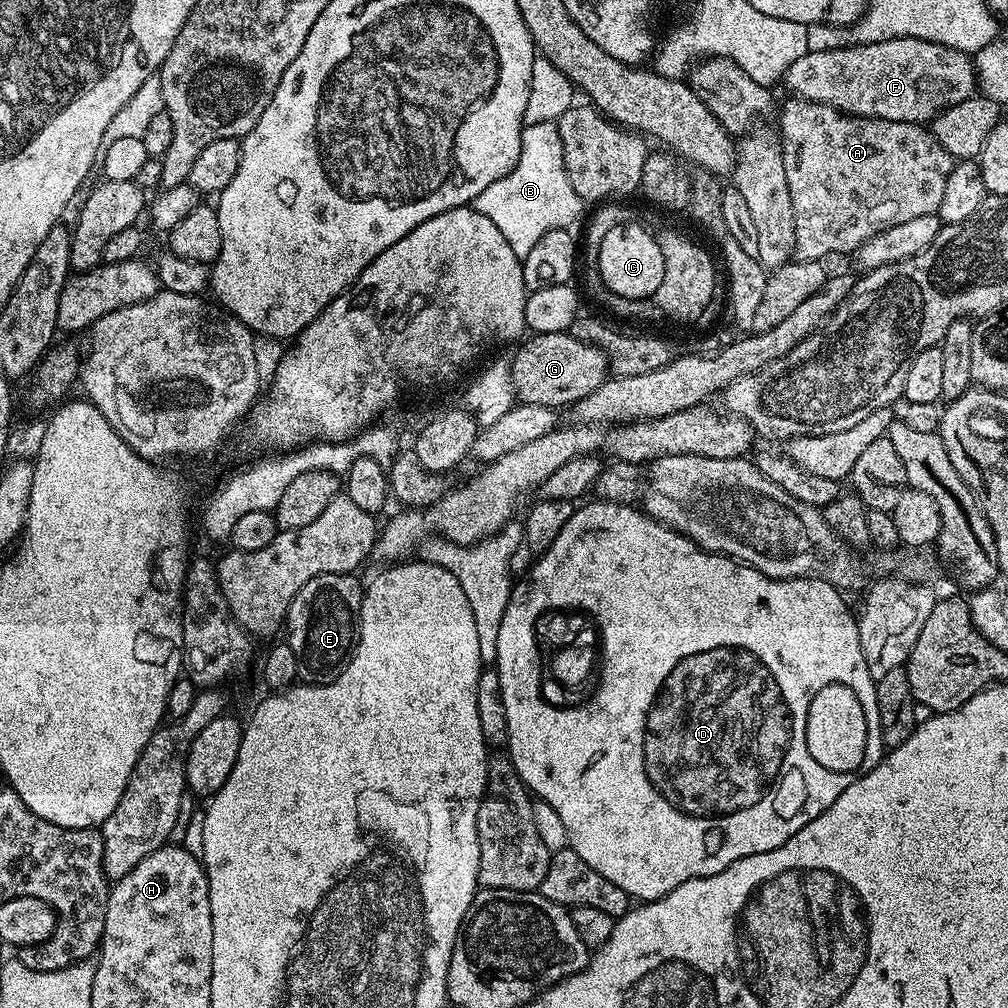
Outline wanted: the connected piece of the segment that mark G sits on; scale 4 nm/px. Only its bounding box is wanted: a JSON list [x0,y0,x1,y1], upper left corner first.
[510,330,610,410]

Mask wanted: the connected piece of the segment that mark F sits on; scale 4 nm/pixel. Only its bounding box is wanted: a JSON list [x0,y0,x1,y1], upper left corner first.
[783,36,978,125]

